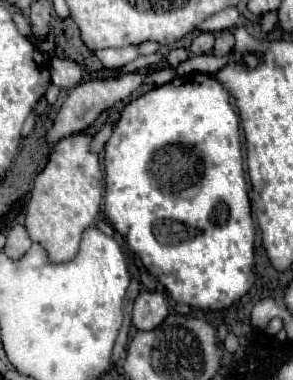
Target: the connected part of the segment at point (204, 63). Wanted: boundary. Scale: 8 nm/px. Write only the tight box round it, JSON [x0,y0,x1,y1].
[176,53,228,75]

